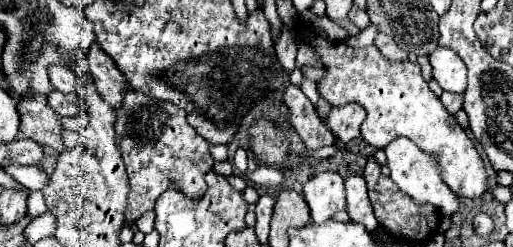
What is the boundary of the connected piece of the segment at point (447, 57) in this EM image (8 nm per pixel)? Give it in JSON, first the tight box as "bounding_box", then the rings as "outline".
{"bounding_box":[430,48,466,92],"outline":[[[436,48],[430,56],[430,66],[432,66],[432,78],[440,84],[442,90],[446,92],[464,92],[466,86],[466,70],[462,58],[448,50],[448,48]]]}

